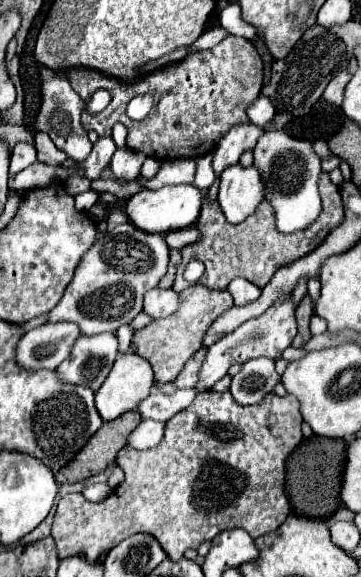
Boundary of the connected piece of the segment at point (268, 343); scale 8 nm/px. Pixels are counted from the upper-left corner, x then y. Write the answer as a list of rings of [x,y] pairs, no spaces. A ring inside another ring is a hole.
[[[283,298],[283,302],[279,302],[279,304],[275,302],[275,306],[271,310],[267,310],[267,314],[241,324],[235,332],[227,334],[225,338],[221,338],[213,346],[209,346],[209,352],[207,352],[207,358],[203,362],[203,368],[201,368],[201,374],[199,374],[199,382],[195,384],[195,388],[199,392],[209,390],[219,378],[223,378],[227,374],[229,366],[233,366],[235,362],[245,362],[245,360],[259,358],[259,356],[279,358],[281,352],[291,346],[295,334],[297,334],[295,310],[293,310],[293,304],[291,304],[291,298]]]

